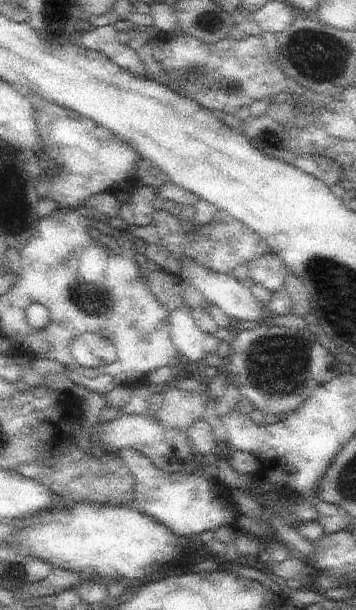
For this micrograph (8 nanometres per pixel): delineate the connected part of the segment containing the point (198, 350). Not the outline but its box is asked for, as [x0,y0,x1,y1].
[169,305,218,365]

